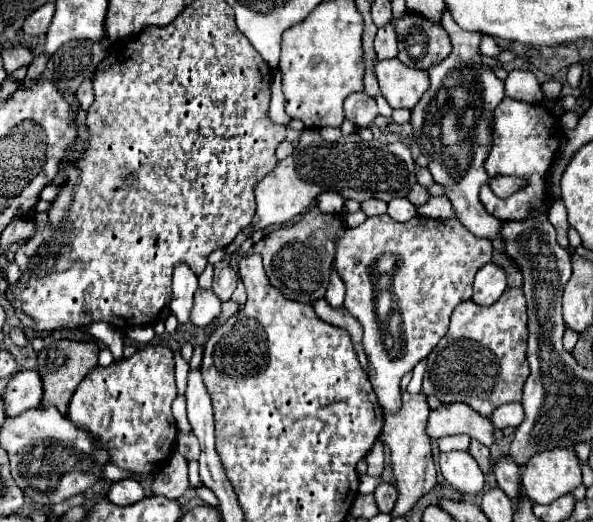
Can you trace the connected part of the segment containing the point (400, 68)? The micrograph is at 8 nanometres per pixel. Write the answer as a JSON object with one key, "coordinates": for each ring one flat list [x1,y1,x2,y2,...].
{"coordinates":[[399,59,377,61,375,73,379,79,379,89,393,109,397,107,413,109,429,87,425,71,411,69,399,63]]}

